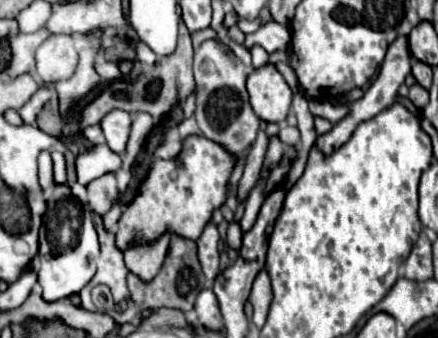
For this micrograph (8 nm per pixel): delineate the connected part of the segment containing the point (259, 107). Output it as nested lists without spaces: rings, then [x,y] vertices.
[[[274,65],[256,69],[248,77],[246,85],[250,93],[250,105],[262,121],[280,123],[286,119],[292,103],[292,91]]]

